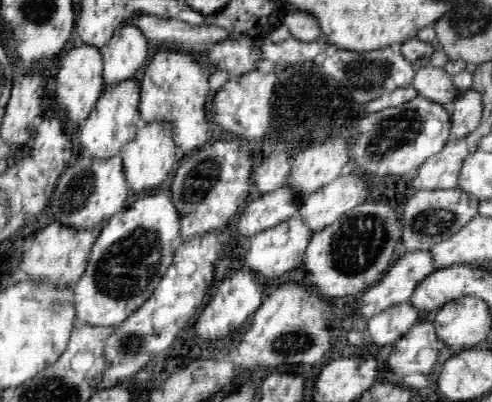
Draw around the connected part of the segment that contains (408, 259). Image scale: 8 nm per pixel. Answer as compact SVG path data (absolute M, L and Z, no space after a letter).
M430 251L406 252L392 263L381 280L363 291L361 317L367 321L391 306L409 301L419 282L435 270Z

